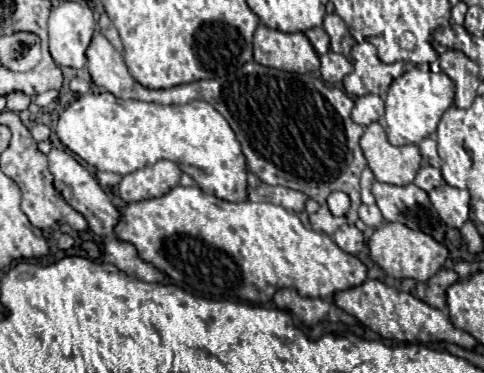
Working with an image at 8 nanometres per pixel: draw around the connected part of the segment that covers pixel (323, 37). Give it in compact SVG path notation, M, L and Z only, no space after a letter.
M318 26L318 28L310 28L310 30L306 30L304 34L308 36L308 40L312 42L314 50L316 50L320 56L322 56L324 52L330 50L330 38L328 38L328 34L326 34L326 30L324 30L322 26Z

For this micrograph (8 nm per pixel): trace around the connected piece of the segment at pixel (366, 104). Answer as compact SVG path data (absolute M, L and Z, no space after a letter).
M364 94L356 98L354 110L352 110L352 120L356 124L368 126L384 116L384 100L376 94Z

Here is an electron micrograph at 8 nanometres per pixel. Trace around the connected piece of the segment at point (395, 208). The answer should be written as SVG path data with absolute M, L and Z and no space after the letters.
M374 182L372 194L386 222L402 222L412 230L432 236L440 244L446 240L446 224L434 210L428 194L416 184L392 186Z

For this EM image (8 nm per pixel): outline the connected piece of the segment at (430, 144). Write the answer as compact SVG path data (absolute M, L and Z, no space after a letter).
M426 138L426 140L422 140L422 144L419 145L419 149L420 152L422 152L422 156L430 160L430 164L432 164L432 166L440 166L440 164L442 164L442 160L438 158L436 140L432 140L432 138Z

